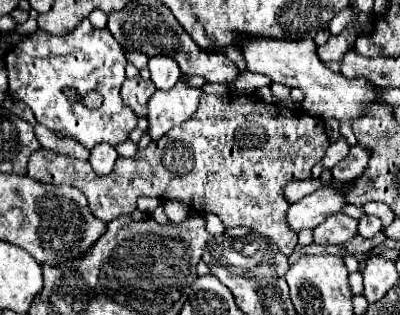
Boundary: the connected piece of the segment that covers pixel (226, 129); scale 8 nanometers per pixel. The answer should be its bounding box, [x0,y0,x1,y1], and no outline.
[28,93,330,255]

